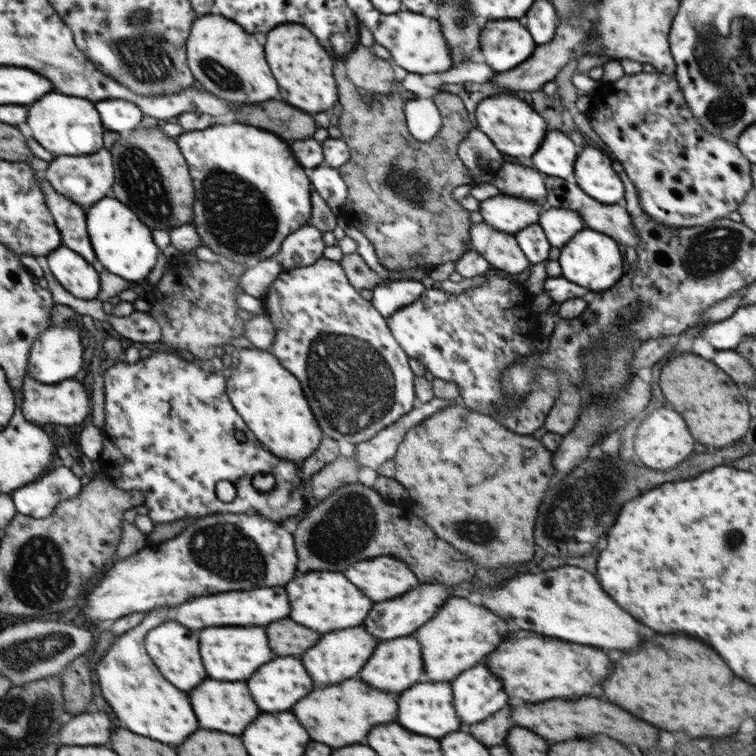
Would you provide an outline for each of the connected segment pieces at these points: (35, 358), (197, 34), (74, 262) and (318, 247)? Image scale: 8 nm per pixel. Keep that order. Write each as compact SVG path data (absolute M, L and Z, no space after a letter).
M51 326L33 344L28 376L47 385L72 379L82 368L82 352L80 330L76 326Z
M202 15L192 24L186 44L188 67L194 78L208 92L232 103L253 104L264 100L280 100L280 88L266 64L264 46L232 19Z
M65 244L47 256L48 266L62 287L76 298L92 300L100 292L98 272Z
M306 224L286 235L282 241L279 250L282 266L284 269L310 266L323 257L324 248L322 232L314 225Z

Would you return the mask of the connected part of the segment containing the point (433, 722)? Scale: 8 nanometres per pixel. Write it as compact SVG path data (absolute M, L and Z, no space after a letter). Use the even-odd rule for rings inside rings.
M423 680L412 685L412 688L404 690L398 698L398 724L414 734L430 736L430 738L442 738L448 732L454 732L460 728L458 714L454 708L454 692L451 682L430 682Z

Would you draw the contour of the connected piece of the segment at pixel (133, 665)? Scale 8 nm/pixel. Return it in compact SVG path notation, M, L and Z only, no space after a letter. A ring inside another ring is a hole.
M168 605L149 610L142 624L114 639L108 652L98 659L95 670L102 696L114 710L122 726L146 738L154 738L166 744L180 744L198 728L194 710L188 702L188 696L172 686L168 680L164 680L160 670L156 670L158 666L145 649L145 637L149 630L166 621L168 612L172 612Z

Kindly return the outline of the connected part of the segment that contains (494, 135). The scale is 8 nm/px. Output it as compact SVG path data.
M500 94L500 96L482 100L478 104L476 118L478 118L478 128L488 136L494 147L502 155L510 157L526 156L526 158L530 158L538 150L538 146L542 144L544 134L546 134L544 118L534 108L530 108L524 100L508 96L508 94Z

